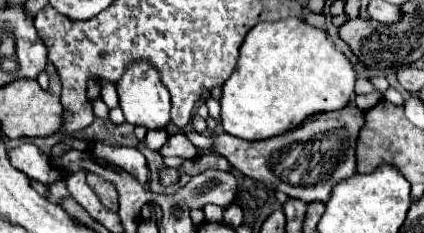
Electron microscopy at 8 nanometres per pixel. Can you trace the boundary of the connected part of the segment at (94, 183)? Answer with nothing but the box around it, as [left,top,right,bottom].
[88,173,118,211]

